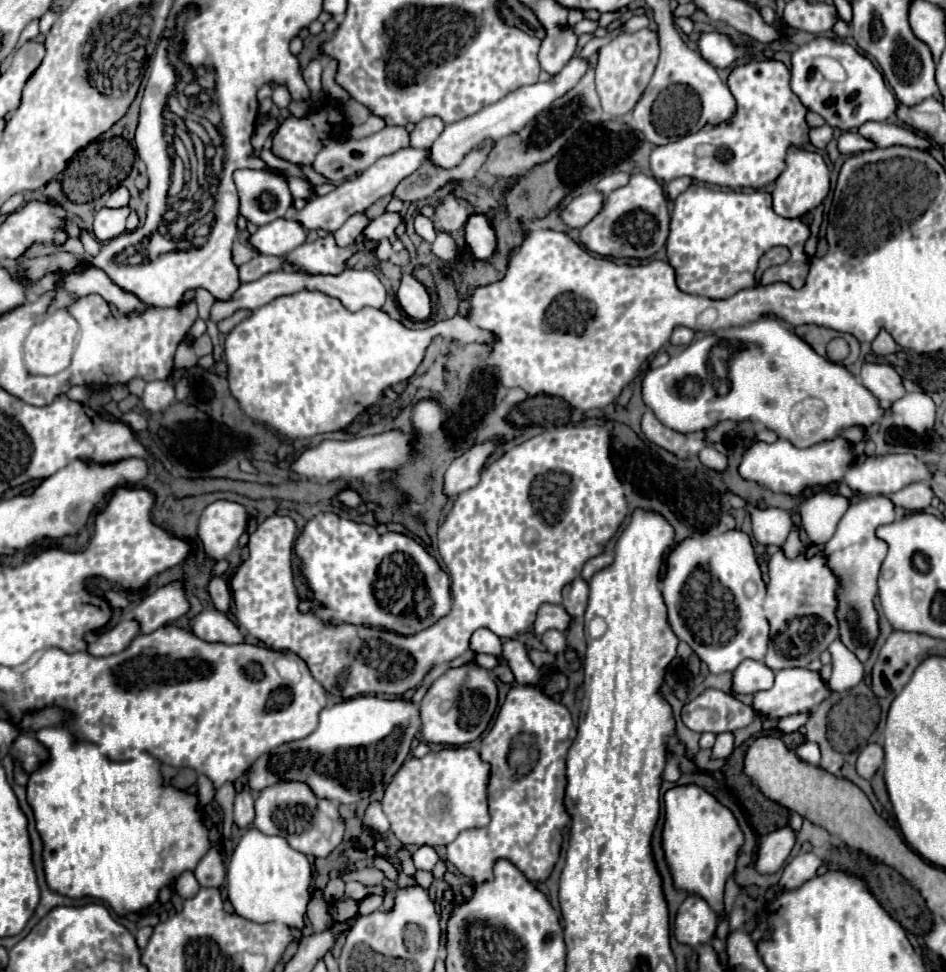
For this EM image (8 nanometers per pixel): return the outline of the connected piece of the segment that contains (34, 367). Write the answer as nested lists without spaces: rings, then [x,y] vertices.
[[[58,310],[36,324],[24,342],[28,372],[42,376],[62,372],[70,364],[76,332],[78,322],[66,310]]]

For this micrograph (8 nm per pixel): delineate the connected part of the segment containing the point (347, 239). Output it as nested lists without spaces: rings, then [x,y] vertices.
[[[354,214],[350,216],[336,232],[334,232],[334,238],[336,238],[336,246],[350,246],[352,242],[358,242],[360,240],[360,234],[364,230],[364,226],[368,226],[368,218],[364,214]]]

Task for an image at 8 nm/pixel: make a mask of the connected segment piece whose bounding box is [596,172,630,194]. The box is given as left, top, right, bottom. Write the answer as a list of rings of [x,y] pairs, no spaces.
[[[618,172],[618,174],[608,174],[608,176],[604,176],[598,184],[596,184],[596,188],[602,192],[602,194],[610,194],[612,190],[616,190],[616,188],[620,188],[620,186],[624,186],[624,182],[628,182],[628,174],[626,172]]]

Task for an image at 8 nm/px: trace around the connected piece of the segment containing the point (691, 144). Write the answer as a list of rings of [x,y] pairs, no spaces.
[[[750,60],[746,64],[734,66],[728,74],[726,86],[736,98],[736,114],[732,114],[732,122],[724,122],[724,126],[708,126],[708,130],[698,130],[696,134],[688,134],[670,142],[668,146],[656,146],[650,154],[650,168],[656,180],[670,182],[680,176],[690,176],[692,180],[700,180],[706,184],[722,186],[722,188],[766,188],[784,172],[784,158],[790,146],[804,148],[808,144],[810,126],[806,122],[808,108],[792,94],[788,86],[790,70],[784,62],[778,60]]]

